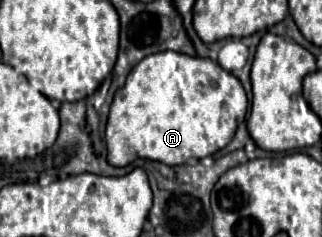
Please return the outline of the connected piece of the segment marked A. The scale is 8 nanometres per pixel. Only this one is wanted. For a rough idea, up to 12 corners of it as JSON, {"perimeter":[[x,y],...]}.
{"perimeter":[[150,54],[114,94],[108,162],[212,156],[244,120],[218,62]]}

